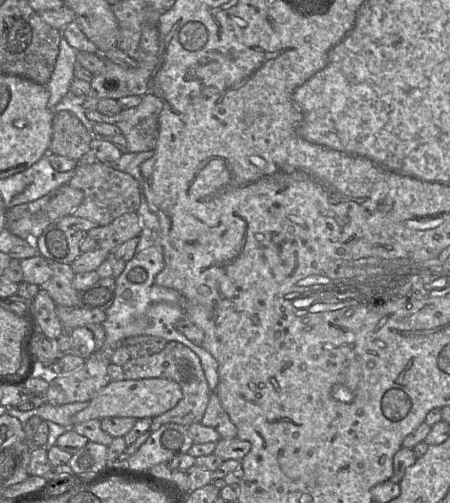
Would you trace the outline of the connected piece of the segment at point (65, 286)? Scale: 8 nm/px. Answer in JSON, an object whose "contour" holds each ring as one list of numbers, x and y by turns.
{"contour":[[49,261,52,269,50,280,41,288,45,289,56,305,74,308,78,304,78,291,72,285,75,273,71,265]]}

